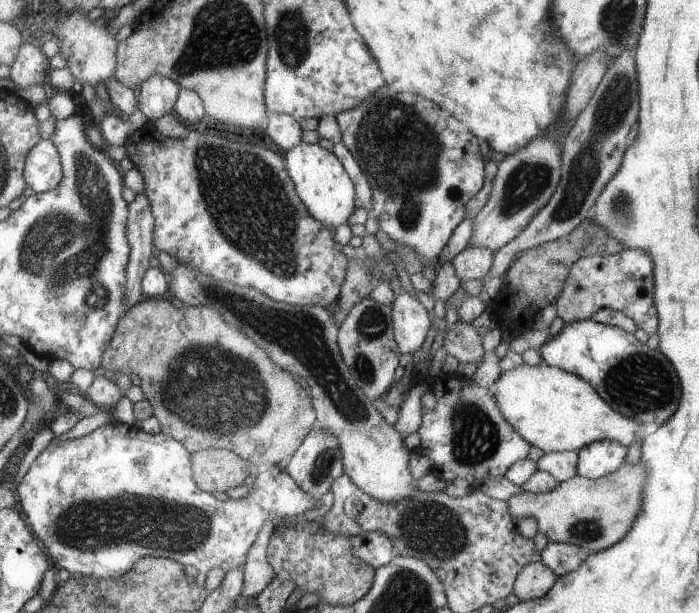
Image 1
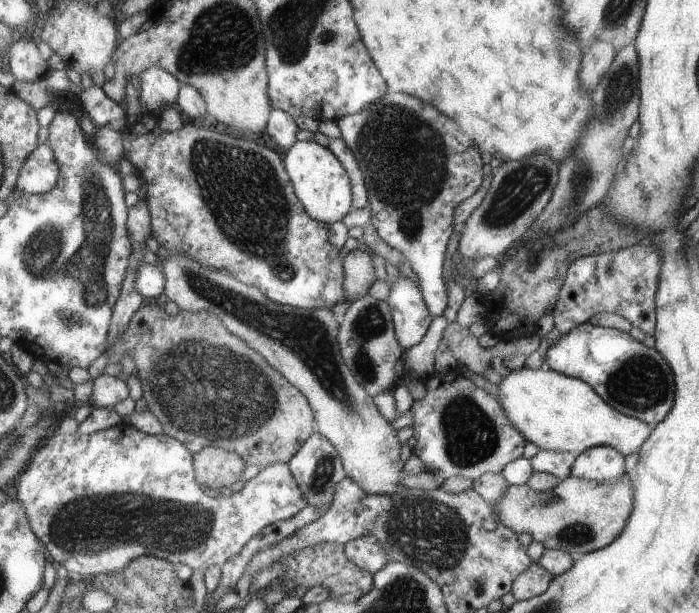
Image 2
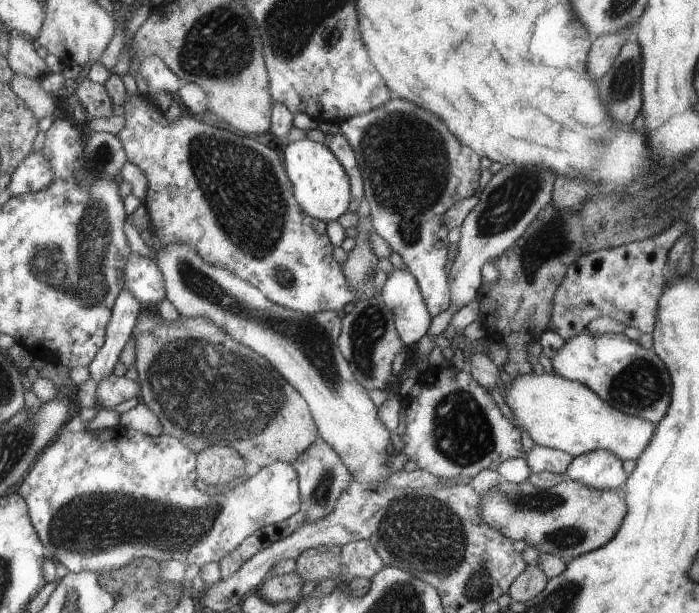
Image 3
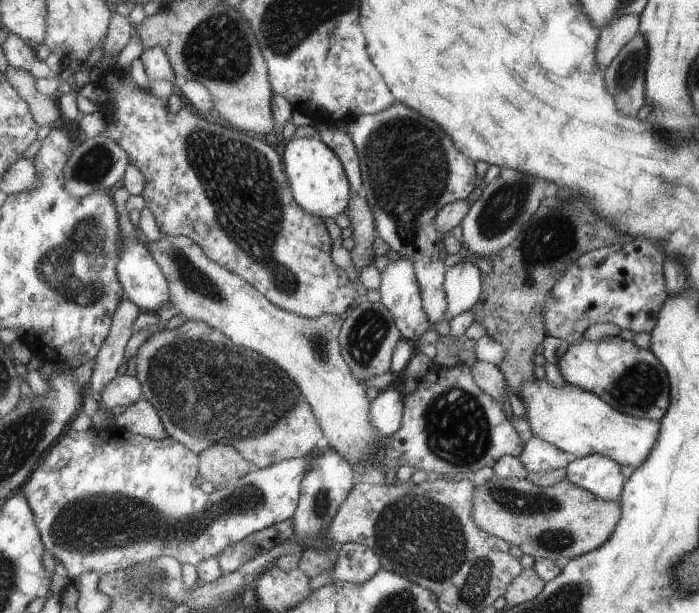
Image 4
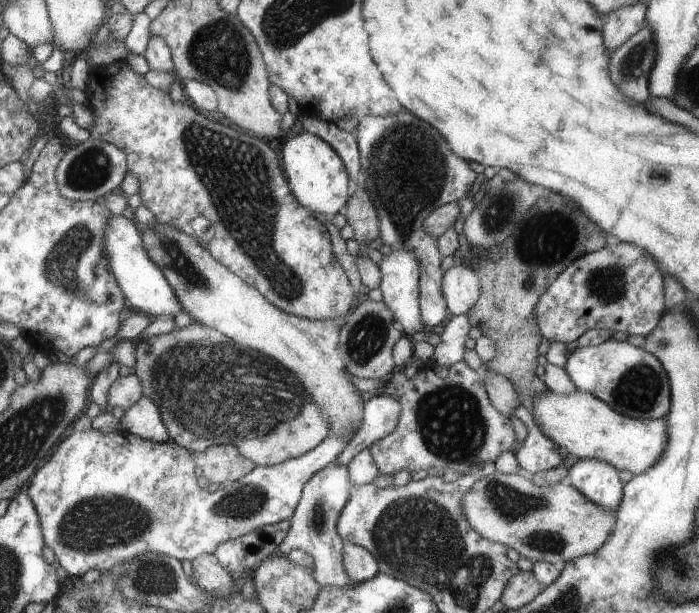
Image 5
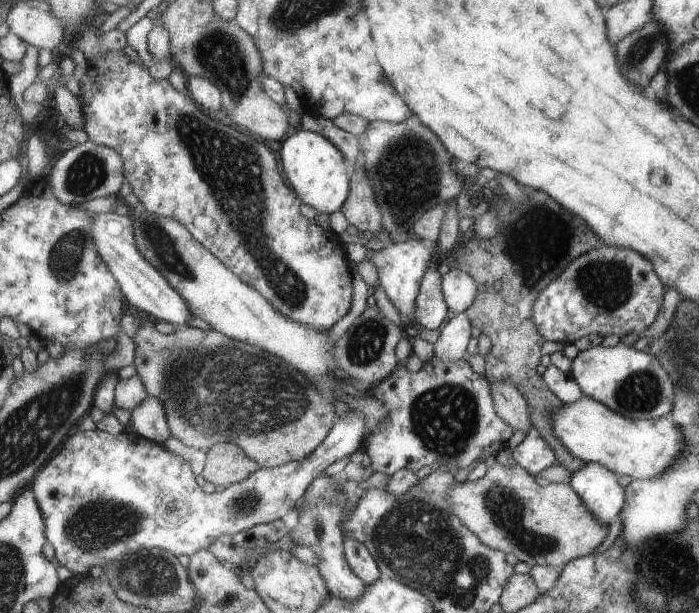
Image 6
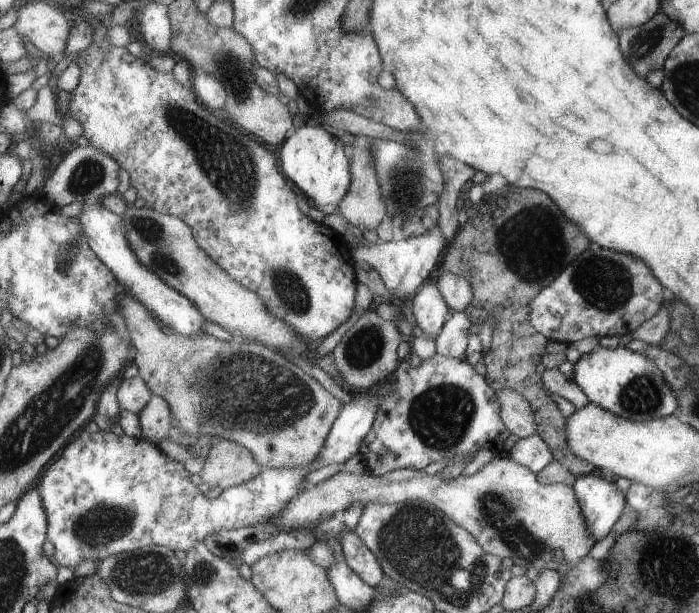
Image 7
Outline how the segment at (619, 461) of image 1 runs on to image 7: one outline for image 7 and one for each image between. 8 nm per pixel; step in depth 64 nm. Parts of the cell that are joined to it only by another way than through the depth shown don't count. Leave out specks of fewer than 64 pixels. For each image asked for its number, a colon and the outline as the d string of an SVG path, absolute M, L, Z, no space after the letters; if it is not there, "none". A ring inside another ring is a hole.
2: M597 446L589 452L583 452L573 466L573 476L581 480L613 482L627 476L625 454L613 446Z
3: M597 450L575 458L565 476L609 492L623 488L631 478L631 474L623 468L623 462L625 460L613 450Z
4: M591 454L587 458L577 458L569 468L569 482L579 484L593 492L595 496L603 500L621 500L625 492L625 484L629 482L627 476L623 476L621 462L613 460L605 454Z
5: M577 460L569 468L569 482L609 510L619 510L625 500L625 484L619 468L605 460Z
6: M593 462L577 470L571 486L585 498L595 516L609 526L627 506L627 490L621 484L621 476L605 464Z
7: M593 472L589 476L577 478L575 486L577 498L589 520L589 528L603 540L615 522L623 516L627 504L627 492L621 490L615 478L605 472Z

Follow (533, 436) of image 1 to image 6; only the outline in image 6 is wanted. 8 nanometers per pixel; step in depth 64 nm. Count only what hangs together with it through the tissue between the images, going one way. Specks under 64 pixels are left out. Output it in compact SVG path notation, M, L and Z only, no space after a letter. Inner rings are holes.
M585 396L579 402L565 404L553 414L553 428L557 438L573 452L575 458L587 464L605 464L619 476L633 476L635 480L653 480L667 472L683 452L683 434L671 416L661 420L631 420L607 404Z

